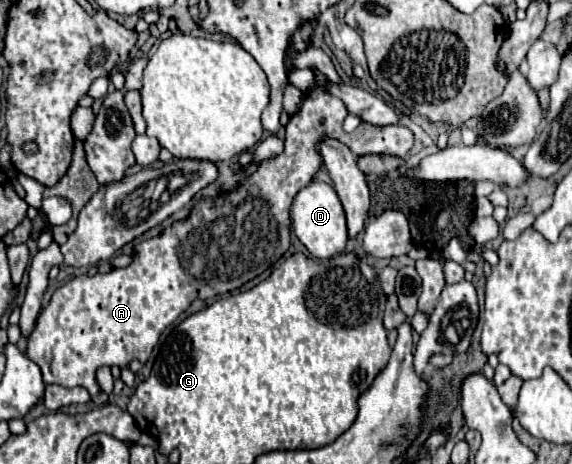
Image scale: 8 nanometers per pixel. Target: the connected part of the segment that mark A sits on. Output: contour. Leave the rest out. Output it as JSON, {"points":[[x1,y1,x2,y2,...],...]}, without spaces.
{"points":[[311,69,315,75,315,87,305,93,301,109,291,115,285,127,285,149,281,155,265,159,257,165,255,173,251,173,245,181,235,185,231,191,221,193,219,197,203,197,195,201,187,219,175,221,165,227,161,235,141,241,133,249,131,265,125,269,113,269,109,273,97,273,93,277,79,275,59,287,49,303,39,311,35,329,27,339,27,355,35,361,43,373,45,385,61,385,61,387,85,387,95,405,105,405,107,395,97,383,97,369,101,367,125,367,131,359,139,359,145,363,157,345,165,327,169,327,177,317,191,305,195,299,207,299,215,295,223,295,239,289,247,281,261,275,269,269,287,249,289,249,289,233,291,219,289,207,297,195,297,191,313,181,317,171,323,169,323,157,317,153,317,143,323,139,337,139,347,145,355,157,363,155,395,155,405,159,413,147,413,133,403,125,371,125,361,123,353,133,343,131,343,121,347,117,345,103,331,95,325,89,329,81,319,69]]}

